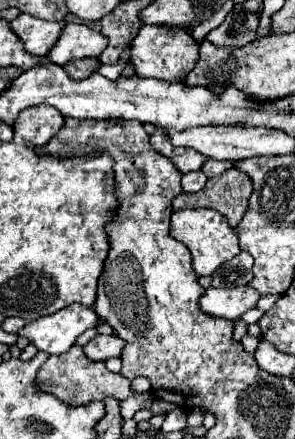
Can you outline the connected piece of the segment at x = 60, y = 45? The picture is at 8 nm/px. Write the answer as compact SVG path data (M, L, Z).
M68 22L56 46L48 52L48 58L60 66L78 58L100 58L108 38L82 22Z

